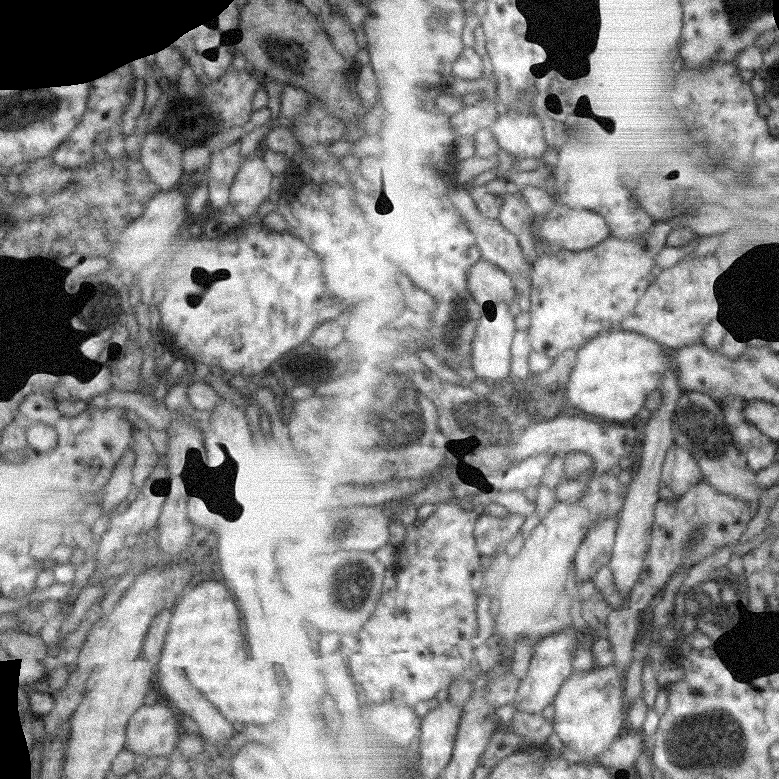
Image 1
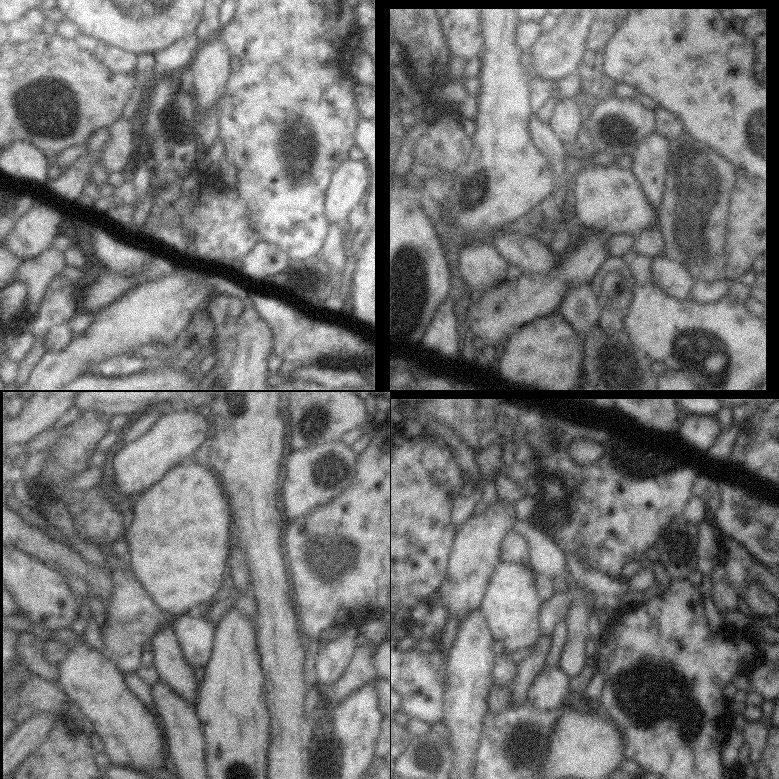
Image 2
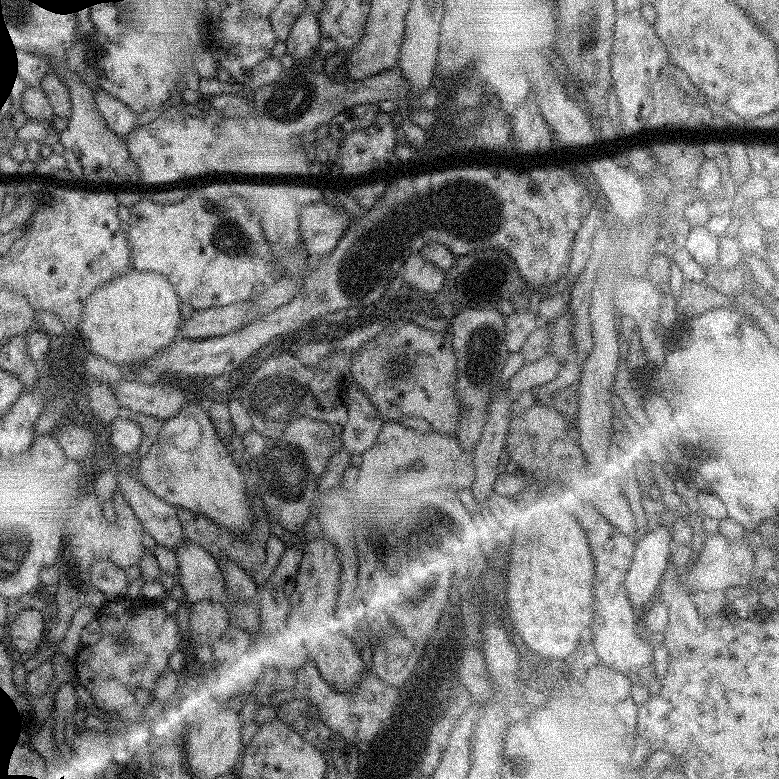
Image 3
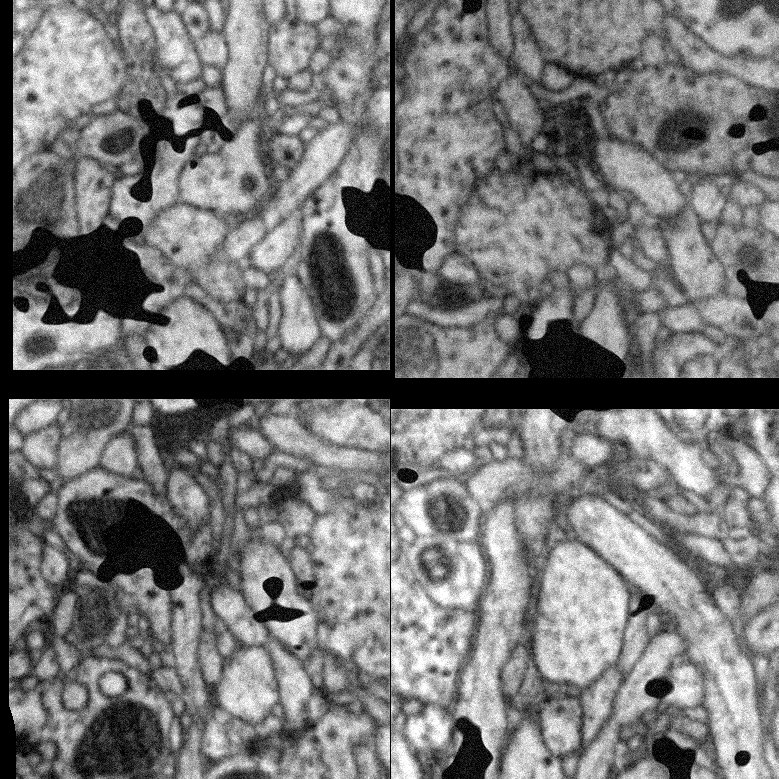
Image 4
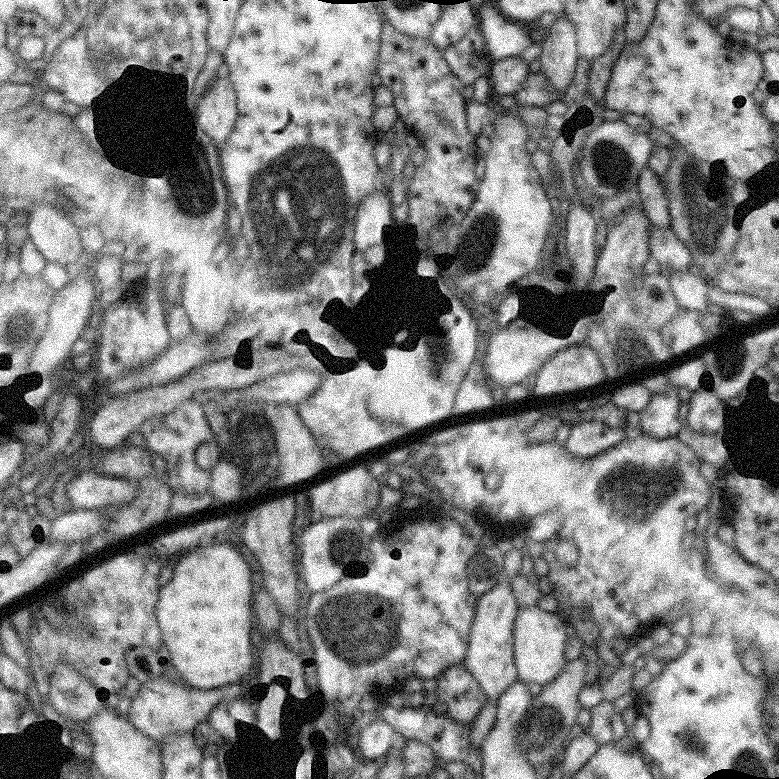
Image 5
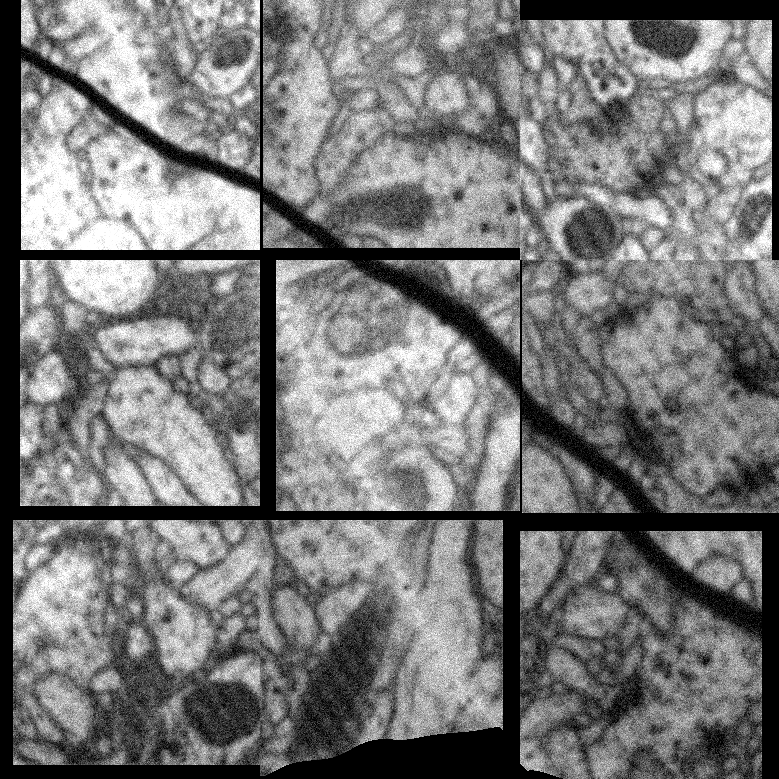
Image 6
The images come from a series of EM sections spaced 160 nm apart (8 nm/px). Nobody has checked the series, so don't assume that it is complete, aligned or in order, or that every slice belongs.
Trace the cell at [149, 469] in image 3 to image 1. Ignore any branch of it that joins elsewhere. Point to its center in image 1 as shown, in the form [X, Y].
[537, 574]

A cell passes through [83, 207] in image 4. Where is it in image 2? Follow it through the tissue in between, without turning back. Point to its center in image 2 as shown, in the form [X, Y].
[650, 159]

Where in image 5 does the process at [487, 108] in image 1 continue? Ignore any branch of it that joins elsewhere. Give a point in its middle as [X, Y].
[468, 60]

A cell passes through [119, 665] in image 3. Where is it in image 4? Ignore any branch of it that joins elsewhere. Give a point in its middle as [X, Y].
[112, 741]

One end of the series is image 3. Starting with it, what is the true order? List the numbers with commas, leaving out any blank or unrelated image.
3, 6, 1, 4, 2, 5

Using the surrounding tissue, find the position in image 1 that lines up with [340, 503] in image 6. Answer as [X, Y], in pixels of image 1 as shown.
[408, 609]

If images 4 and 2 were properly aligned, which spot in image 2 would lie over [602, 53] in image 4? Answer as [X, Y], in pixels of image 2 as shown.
[136, 33]

